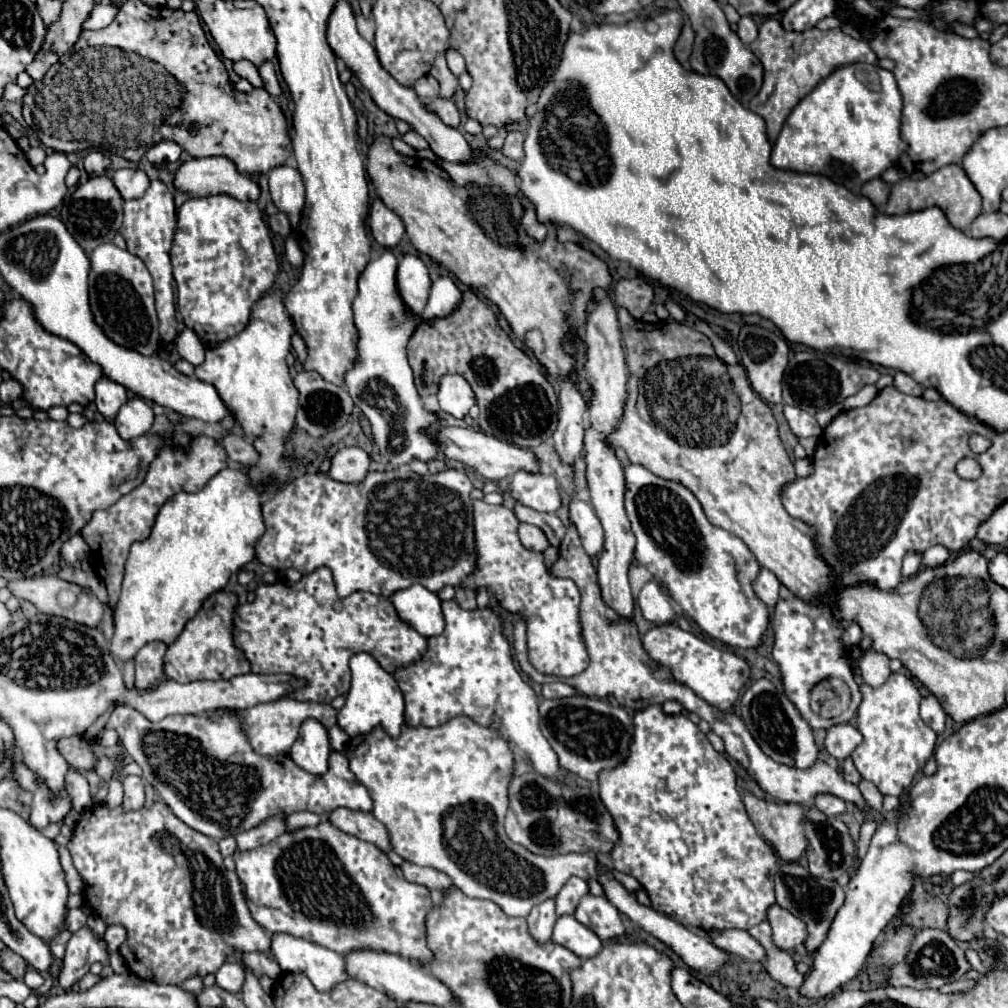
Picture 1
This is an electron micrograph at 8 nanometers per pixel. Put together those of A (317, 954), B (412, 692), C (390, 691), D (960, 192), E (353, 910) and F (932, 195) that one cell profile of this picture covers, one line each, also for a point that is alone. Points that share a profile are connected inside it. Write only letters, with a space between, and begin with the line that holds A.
A
B
C
D F
E

